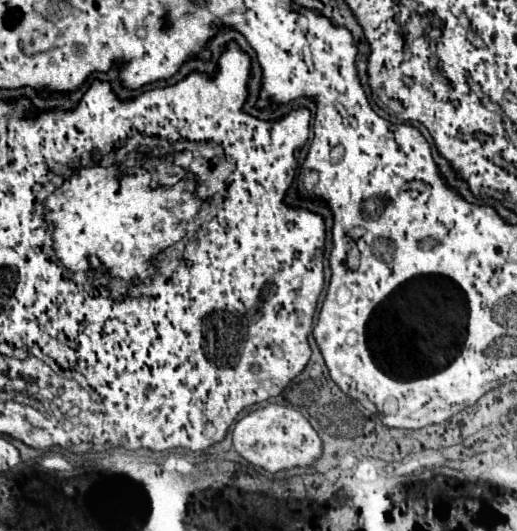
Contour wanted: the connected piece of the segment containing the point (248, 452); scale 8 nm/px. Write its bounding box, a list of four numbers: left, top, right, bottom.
[232,403,322,473]

